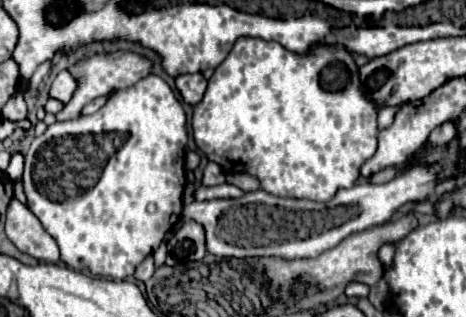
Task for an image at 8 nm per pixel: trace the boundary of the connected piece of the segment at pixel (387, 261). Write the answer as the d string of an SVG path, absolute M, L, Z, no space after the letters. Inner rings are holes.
M384 244L378 252L379 260L385 269L390 268L395 254L396 246L392 244Z

